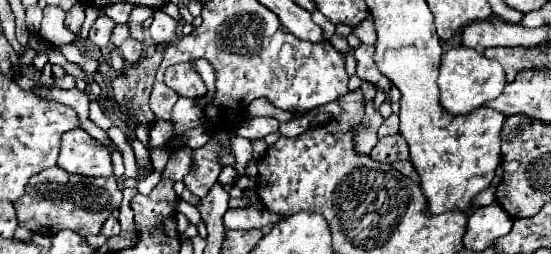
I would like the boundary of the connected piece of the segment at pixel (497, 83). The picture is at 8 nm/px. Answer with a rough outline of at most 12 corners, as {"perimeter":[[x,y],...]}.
{"perimeter":[[479,50],[441,58],[441,106],[469,114],[497,98],[505,72]]}

